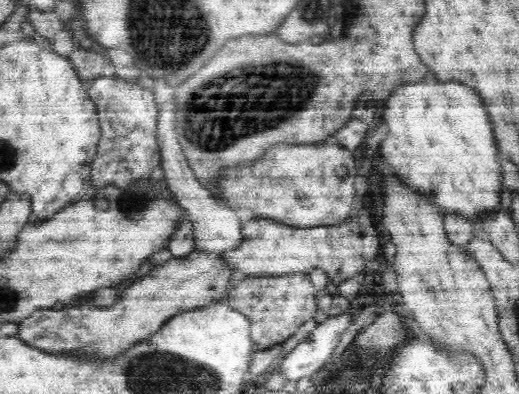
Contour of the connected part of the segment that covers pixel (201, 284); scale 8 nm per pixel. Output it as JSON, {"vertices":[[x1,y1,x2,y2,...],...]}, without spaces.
{"vertices":[[190,252,166,260,143,277,126,284,121,298,108,307,36,309,18,325,17,337,48,353,84,353,87,357,116,357,129,346,145,341,176,314,218,302,230,281,230,265,216,253]]}

